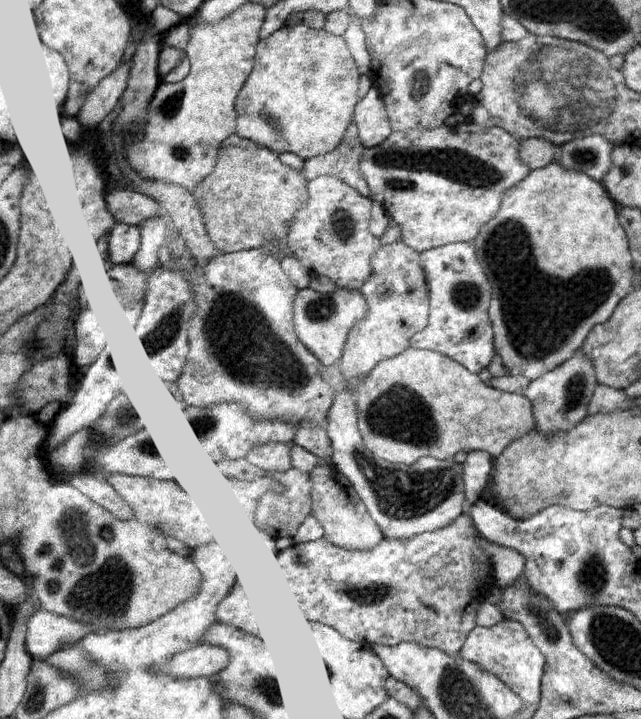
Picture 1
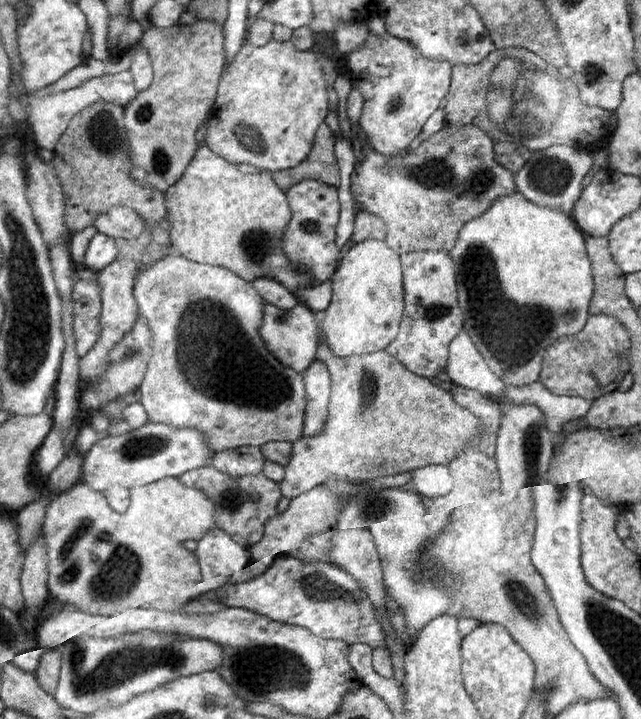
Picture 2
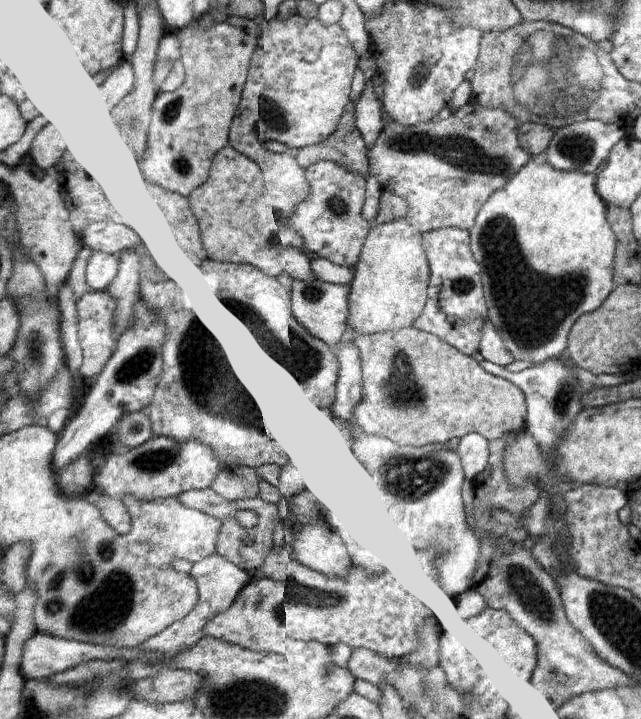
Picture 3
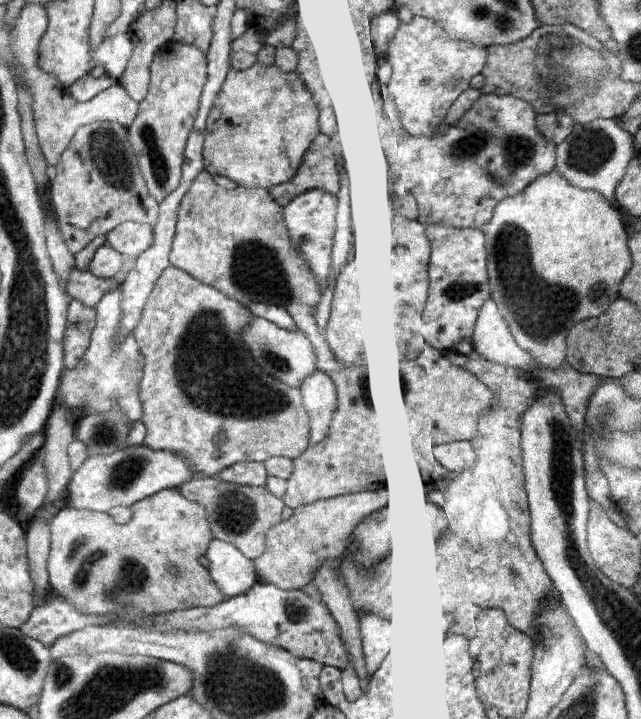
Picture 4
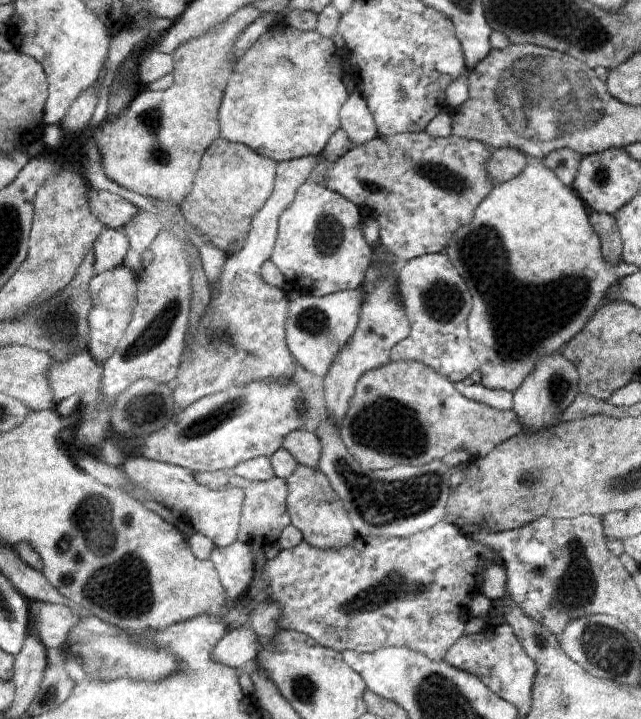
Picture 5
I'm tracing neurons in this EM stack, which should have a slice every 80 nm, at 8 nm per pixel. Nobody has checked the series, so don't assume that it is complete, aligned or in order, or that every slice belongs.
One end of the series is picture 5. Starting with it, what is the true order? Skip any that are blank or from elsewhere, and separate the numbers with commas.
5, 1, 3, 2, 4

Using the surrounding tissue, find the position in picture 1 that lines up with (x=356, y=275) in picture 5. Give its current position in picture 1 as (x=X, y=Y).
(x=369, y=269)

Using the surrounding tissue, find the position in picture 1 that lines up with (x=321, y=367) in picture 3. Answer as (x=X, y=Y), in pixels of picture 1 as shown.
(x=318, y=386)

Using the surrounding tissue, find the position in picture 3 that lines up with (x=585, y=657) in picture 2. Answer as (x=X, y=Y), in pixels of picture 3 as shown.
(x=584, y=638)

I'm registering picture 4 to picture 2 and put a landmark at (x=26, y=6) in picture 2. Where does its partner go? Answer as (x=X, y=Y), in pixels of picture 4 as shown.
(x=34, y=20)

